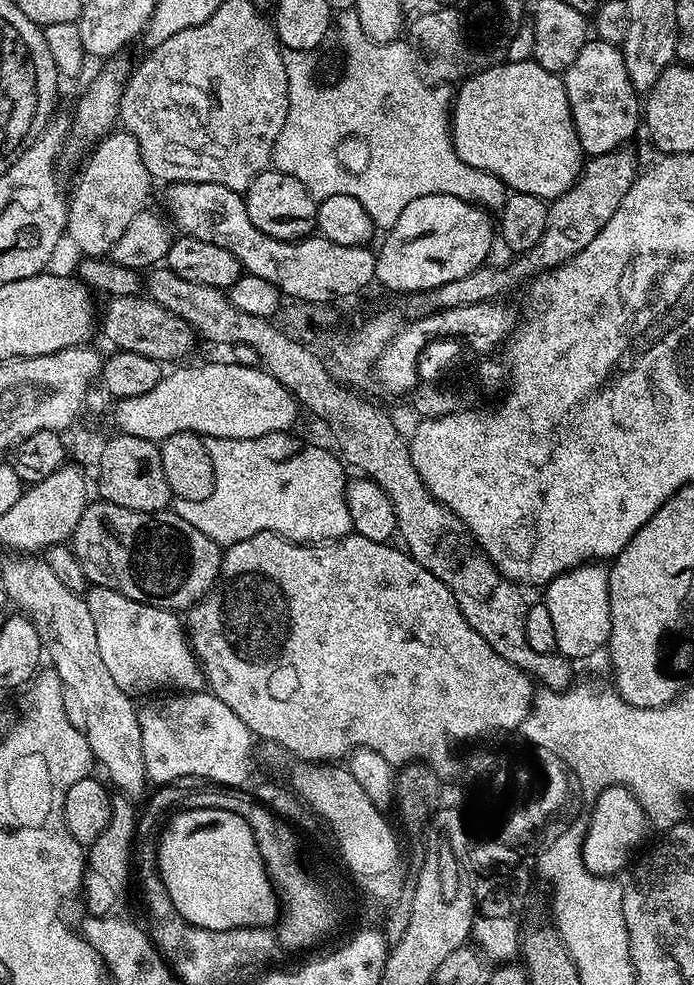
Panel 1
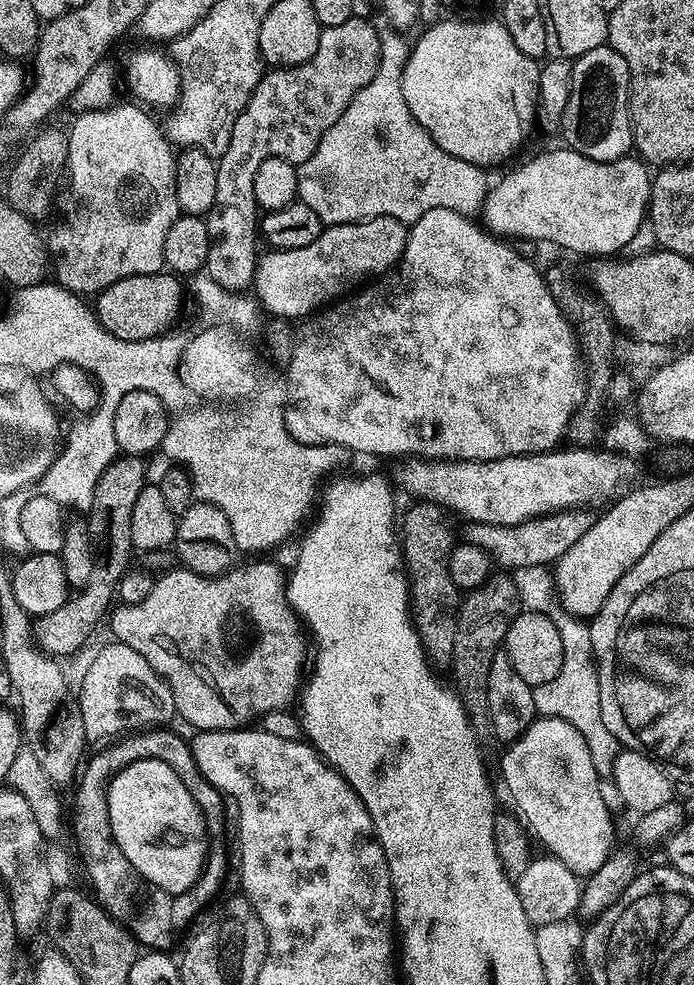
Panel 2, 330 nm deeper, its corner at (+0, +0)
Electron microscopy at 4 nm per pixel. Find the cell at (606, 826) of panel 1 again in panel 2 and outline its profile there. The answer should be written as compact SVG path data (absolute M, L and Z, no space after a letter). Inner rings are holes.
M540 716L516 740L507 745L504 757L500 760L500 772L504 775L504 784L516 803L515 811L522 817L523 823L545 844L547 851L561 860L568 869L581 878L587 878L608 860L614 851L612 844L612 816L608 813L608 804L600 793L600 776L596 773L596 764L592 761L590 746L570 722L553 716Z

